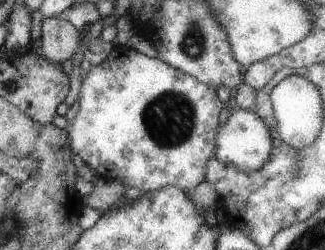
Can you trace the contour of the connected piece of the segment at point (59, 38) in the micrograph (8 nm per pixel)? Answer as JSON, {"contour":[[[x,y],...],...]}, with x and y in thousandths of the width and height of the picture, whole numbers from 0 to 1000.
{"contour":[[[188,64],[135,72],[126,128],[132,188],[120,212],[169,260],[188,264],[243,200],[252,152],[246,120]]]}

